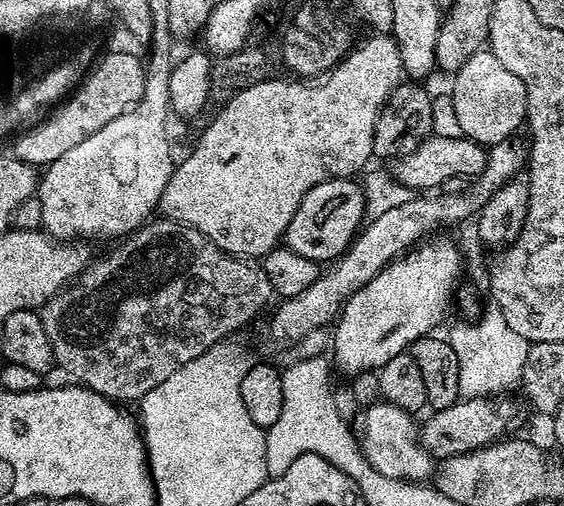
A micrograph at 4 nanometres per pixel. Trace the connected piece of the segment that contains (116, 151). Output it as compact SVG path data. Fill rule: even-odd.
M159 18L159 20L152 20L152 34L149 39L149 46L151 46L151 52L145 60L145 78L144 78L144 94L141 96L141 100L136 106L130 109L128 112L120 115L119 118L112 119L107 126L103 126L102 130L96 131L95 134L89 135L87 140L79 143L77 146L71 147L67 150L62 157L57 158L55 162L46 165L40 180L38 181L37 199L41 203L41 222L42 229L53 239L59 242L67 242L70 240L79 240L82 238L89 238L85 236L105 236L107 238L111 236L117 236L121 238L126 235L130 235L135 232L137 228L141 226L150 216L148 216L152 210L160 205L161 196L163 190L166 189L166 184L170 180L173 169L175 167L175 159L171 156L171 146L169 144L169 134L167 132L167 118L170 119L171 109L169 107L170 102L170 74L175 63L175 55L173 56L173 44L175 45L175 38L170 34L170 22L168 18Z

